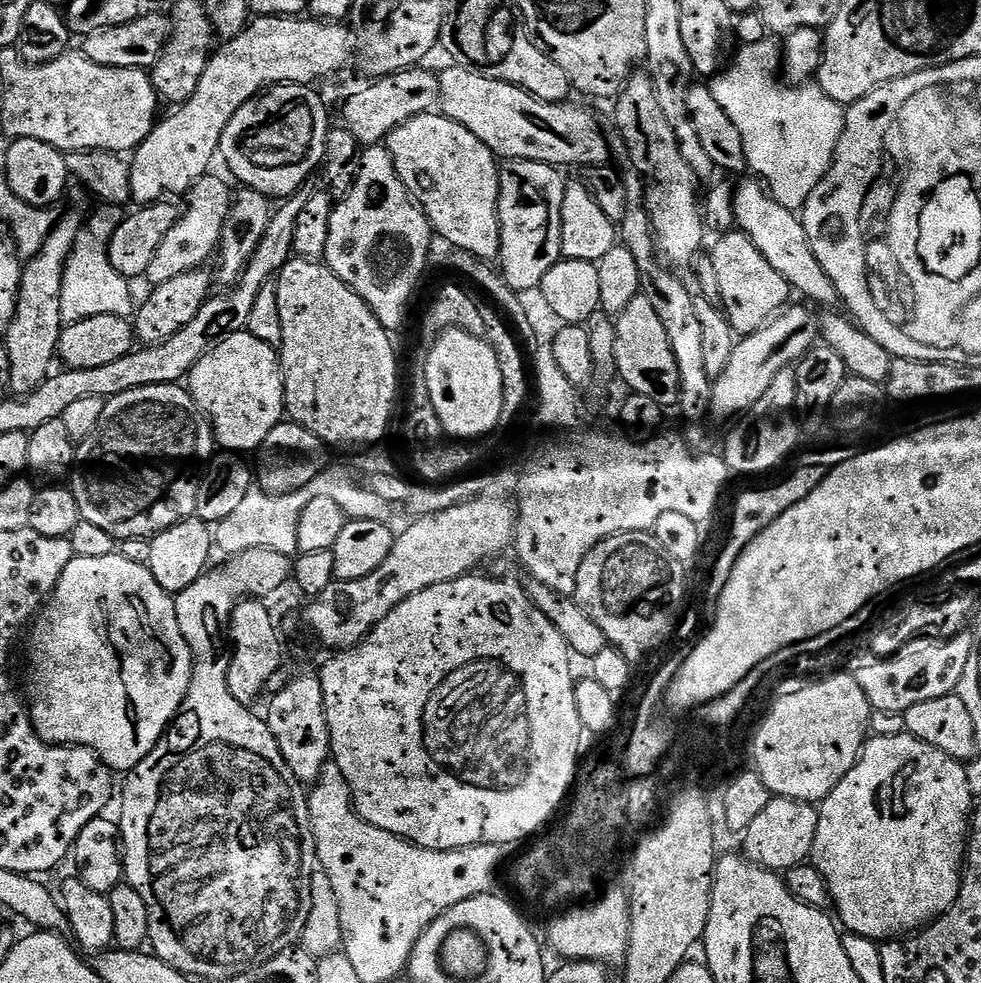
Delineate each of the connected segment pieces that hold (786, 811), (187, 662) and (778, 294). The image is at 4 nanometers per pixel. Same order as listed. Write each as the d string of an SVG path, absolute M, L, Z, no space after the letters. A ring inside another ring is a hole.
M777 796L742 833L743 855L753 864L761 864L764 868L771 868L781 874L787 873L788 869L805 863L811 857L814 838L818 834L819 817L817 805Z
M118 554L106 558L73 556L71 562L66 566L66 570L62 570L62 578L58 578L58 586L43 605L38 619L31 625L31 630L32 649L29 650L28 656L32 659L32 677L28 680L29 697L27 696L27 699L30 701L30 715L36 733L48 744L77 744L83 748L89 748L104 765L112 769L113 773L131 772L164 737L165 732L168 731L168 725L179 712L182 702L190 690L192 651L186 638L182 638L182 626L178 626L178 614L173 593L162 590L162 586L158 586L154 574L146 564L130 562Z
M733 230L723 233L717 240L720 241L712 248L712 272L720 291L719 303L733 333L745 337L757 332L789 303L790 289L786 278L782 278L766 258L762 258L758 246L754 246L746 233Z

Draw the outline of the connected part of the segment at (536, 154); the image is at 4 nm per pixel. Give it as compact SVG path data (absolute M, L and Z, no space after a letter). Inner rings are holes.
M448 66L445 72L439 73L440 103L439 111L448 120L458 122L474 134L497 157L504 160L537 160L543 164L565 166L564 164L584 164L583 166L604 166L609 163L610 153L605 133L600 133L596 120L584 108L573 102L551 104L542 102L537 96L531 96L524 88L516 84L498 82L486 78L477 72L465 68Z

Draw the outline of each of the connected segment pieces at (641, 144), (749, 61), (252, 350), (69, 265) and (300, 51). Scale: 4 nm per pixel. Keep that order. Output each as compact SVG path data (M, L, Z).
M636 70L628 77L628 82L619 96L615 97L616 124L618 134L623 137L624 145L628 148L628 158L632 166L639 170L641 177L646 181L644 190L644 209L652 220L652 235L656 237L656 247L662 253L663 259L669 265L688 264L700 252L704 244L706 229L702 215L702 204L696 201L698 181L694 170L686 166L686 158L682 158L682 150L678 150L678 141L674 138L674 130L666 122L662 110L658 106L658 94L654 94L654 82L647 71Z
M756 40L746 45L727 68L728 65L711 81L710 87L714 98L718 98L718 106L726 110L726 118L734 122L742 138L748 168L757 172L753 173L766 182L773 198L786 206L786 210L796 212L803 209L810 194L814 194L814 186L822 182L832 164L838 138L844 129L845 105L831 100L818 86L789 86L785 83L780 77L782 48L772 40Z
M247 330L235 332L219 340L186 377L186 387L192 393L200 411L208 417L216 438L216 443L225 452L237 454L255 453L264 447L266 438L274 426L285 419L284 410L284 372L280 369L277 349L266 342L254 338Z
M100 206L96 216L83 221L78 238L74 242L74 250L64 267L62 278L62 318L65 325L85 320L98 314L114 314L131 317L134 312L132 304L132 288L129 277L118 274L110 262L108 243L118 230L122 212L116 206Z
M256 16L233 40L223 41L213 51L206 62L206 70L202 70L202 78L198 78L198 90L194 90L188 101L172 110L168 117L165 115L136 151L131 153L129 190L131 199L137 205L147 206L165 198L176 198L172 196L178 195L179 192L191 192L202 177L209 175L211 168L208 167L211 166L212 159L217 159L220 139L230 118L234 118L234 114L238 114L238 110L242 110L246 102L260 95L265 88L273 84L311 85L316 82L312 80L320 80L323 76L338 71L351 58L354 36L343 23L315 18L304 19L300 16Z

